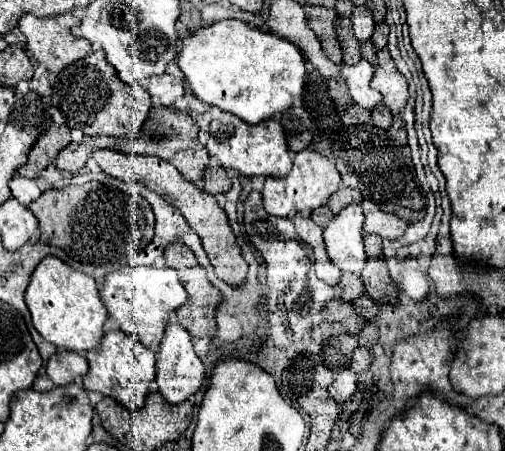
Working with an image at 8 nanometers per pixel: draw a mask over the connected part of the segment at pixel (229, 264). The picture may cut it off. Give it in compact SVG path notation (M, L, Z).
M97 150L93 154L93 158L97 160L97 164L101 166L101 170L105 174L109 174L117 180L123 180L123 182L143 184L149 190L163 196L171 206L175 206L185 216L189 226L199 234L199 238L203 240L203 248L205 248L205 252L207 252L207 256L209 256L209 260L215 268L215 274L221 280L225 280L229 286L245 284L245 280L247 280L247 262L241 256L241 248L235 240L235 234L233 234L233 230L227 222L225 212L217 206L213 196L199 190L195 184L187 182L173 164L169 164L161 158L155 158L155 156L131 156L131 154L123 154L123 152L119 154L119 152L113 152L113 150Z

